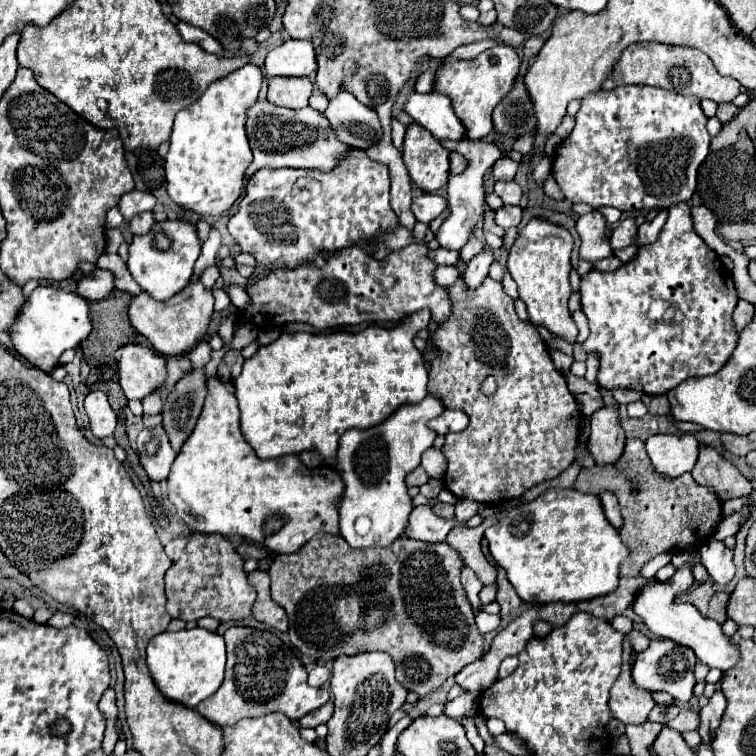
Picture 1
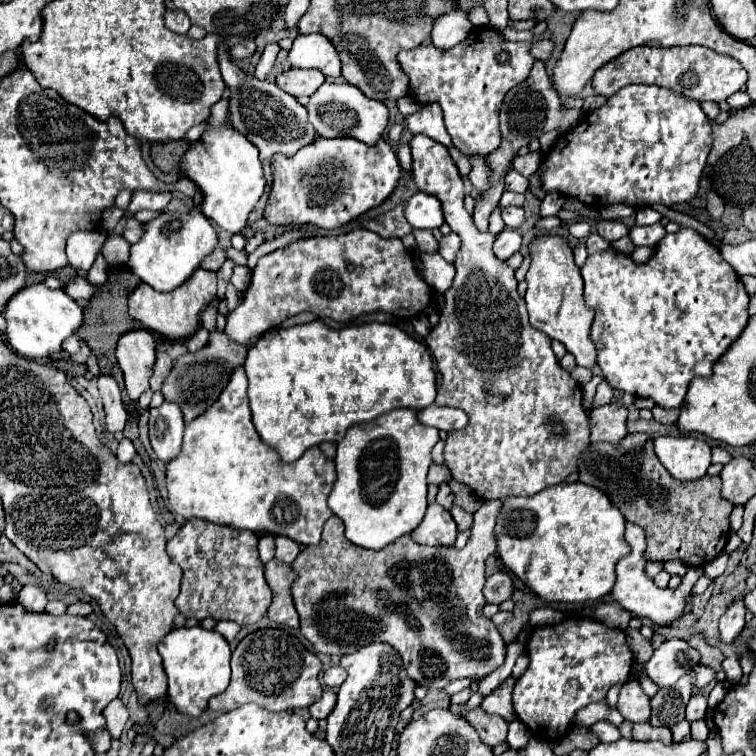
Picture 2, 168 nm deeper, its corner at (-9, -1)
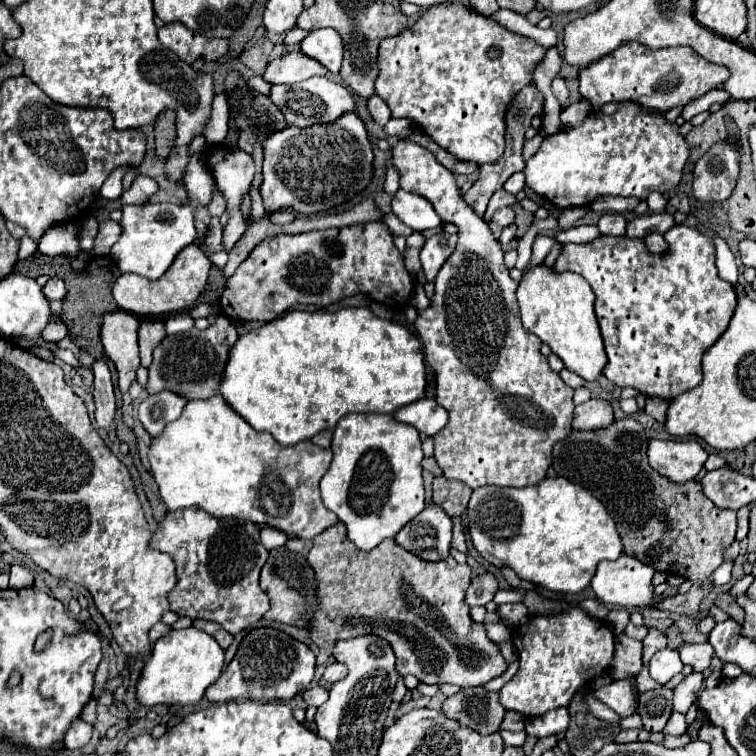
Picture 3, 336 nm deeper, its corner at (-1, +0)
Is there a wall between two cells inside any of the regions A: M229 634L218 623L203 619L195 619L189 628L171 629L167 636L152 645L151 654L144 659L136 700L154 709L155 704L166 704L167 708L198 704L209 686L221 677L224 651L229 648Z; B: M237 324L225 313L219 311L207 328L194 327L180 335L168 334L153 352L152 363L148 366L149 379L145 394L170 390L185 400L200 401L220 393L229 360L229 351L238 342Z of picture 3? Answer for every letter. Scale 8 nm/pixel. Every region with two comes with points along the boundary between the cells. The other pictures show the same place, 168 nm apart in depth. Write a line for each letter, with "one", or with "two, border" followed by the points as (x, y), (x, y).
A: two, border (191, 625), (208, 633), (224, 650)
B: one

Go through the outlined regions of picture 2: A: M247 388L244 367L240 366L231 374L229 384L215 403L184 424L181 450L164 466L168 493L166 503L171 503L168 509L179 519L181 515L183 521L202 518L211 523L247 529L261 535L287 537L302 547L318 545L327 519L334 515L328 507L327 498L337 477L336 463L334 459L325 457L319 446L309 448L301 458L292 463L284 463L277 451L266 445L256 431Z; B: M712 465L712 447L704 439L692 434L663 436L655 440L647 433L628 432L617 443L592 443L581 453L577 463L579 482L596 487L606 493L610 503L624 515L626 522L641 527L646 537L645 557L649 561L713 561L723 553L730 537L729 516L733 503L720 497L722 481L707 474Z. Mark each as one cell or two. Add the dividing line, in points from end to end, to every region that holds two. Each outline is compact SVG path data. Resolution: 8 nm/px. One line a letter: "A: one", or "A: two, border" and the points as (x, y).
A: one
B: two, border (654, 440), (653, 452), (656, 458), (673, 477), (688, 480), (706, 474)

